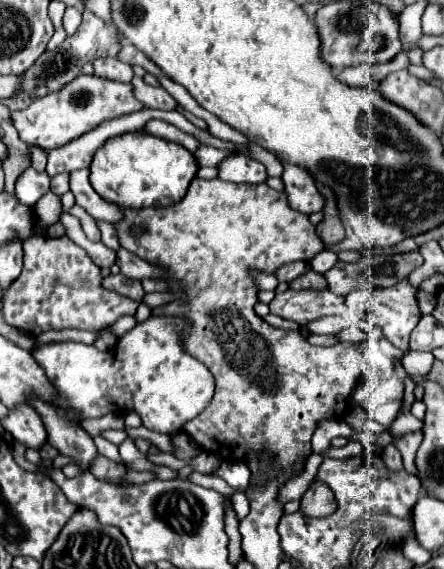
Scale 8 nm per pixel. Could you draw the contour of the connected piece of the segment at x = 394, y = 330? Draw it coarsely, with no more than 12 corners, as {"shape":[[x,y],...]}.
{"shape":[[406,279],[372,291],[355,311],[402,353],[420,319]]}

